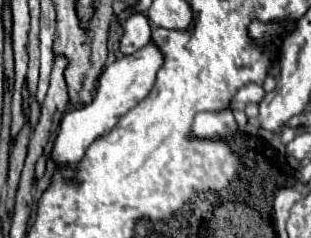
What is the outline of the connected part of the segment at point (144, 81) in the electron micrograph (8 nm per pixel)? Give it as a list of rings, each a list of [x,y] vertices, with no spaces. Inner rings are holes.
[[[149,42],[145,48],[135,52],[135,56],[123,56],[121,60],[107,64],[103,74],[99,76],[99,86],[97,86],[97,92],[93,96],[93,102],[87,106],[73,108],[61,120],[59,136],[55,138],[53,154],[51,154],[57,160],[57,164],[59,166],[61,164],[75,166],[83,158],[83,152],[87,150],[87,144],[91,144],[91,140],[107,134],[111,124],[115,124],[115,120],[123,112],[127,112],[127,108],[133,108],[143,98],[149,96],[149,92],[155,84],[155,76],[157,76],[161,66],[163,66],[163,52],[155,42]]]

